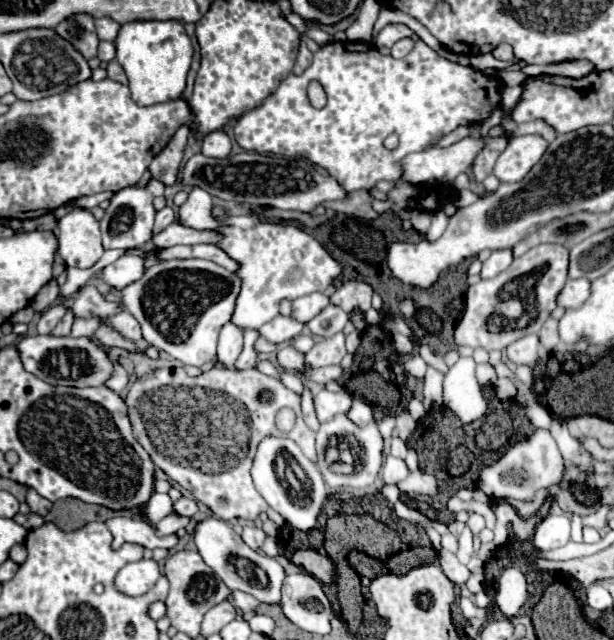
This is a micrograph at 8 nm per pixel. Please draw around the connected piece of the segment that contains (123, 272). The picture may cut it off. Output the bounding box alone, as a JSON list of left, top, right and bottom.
[102,254,144,290]

